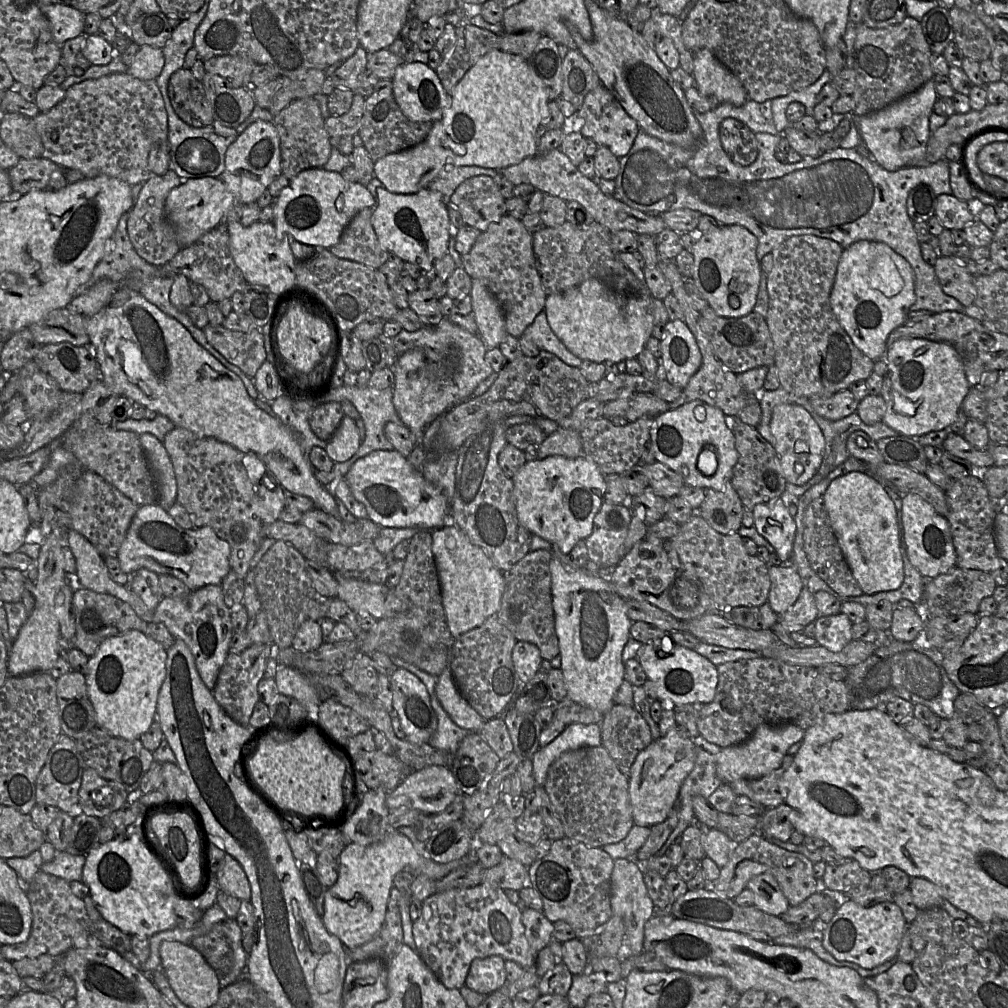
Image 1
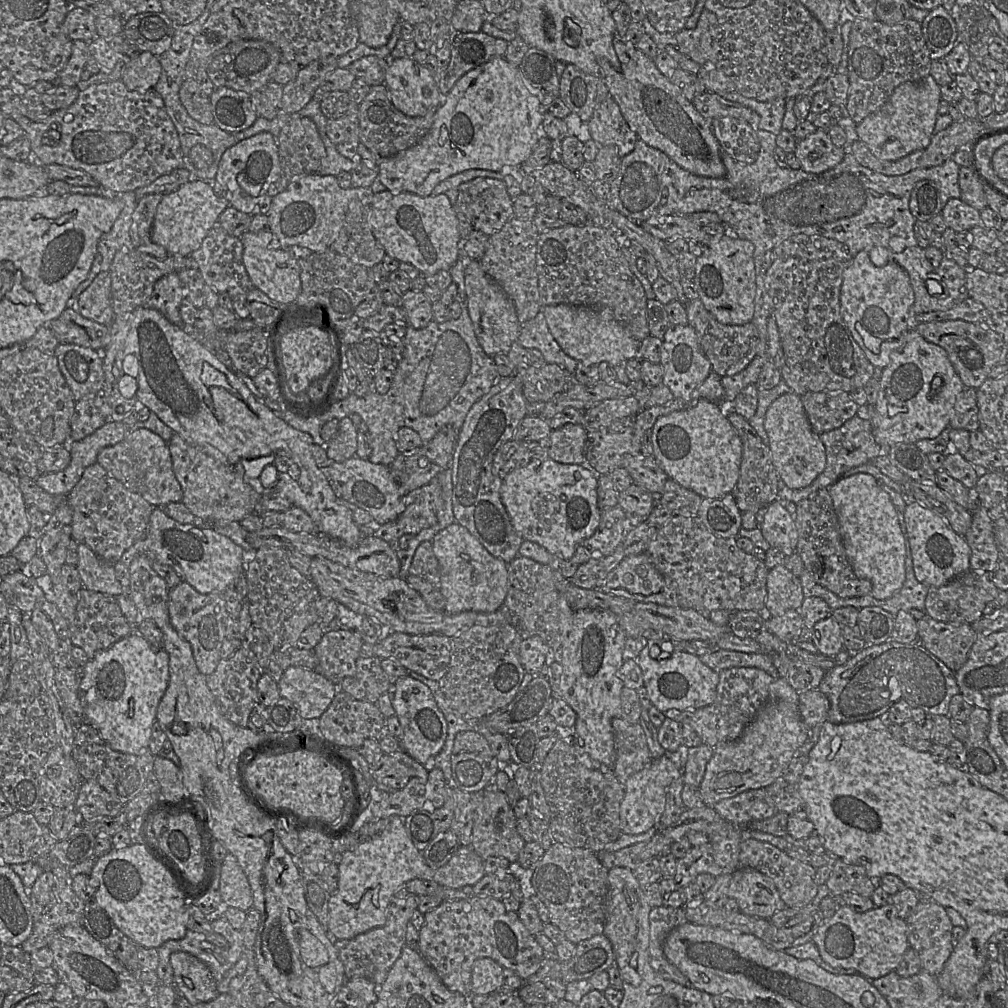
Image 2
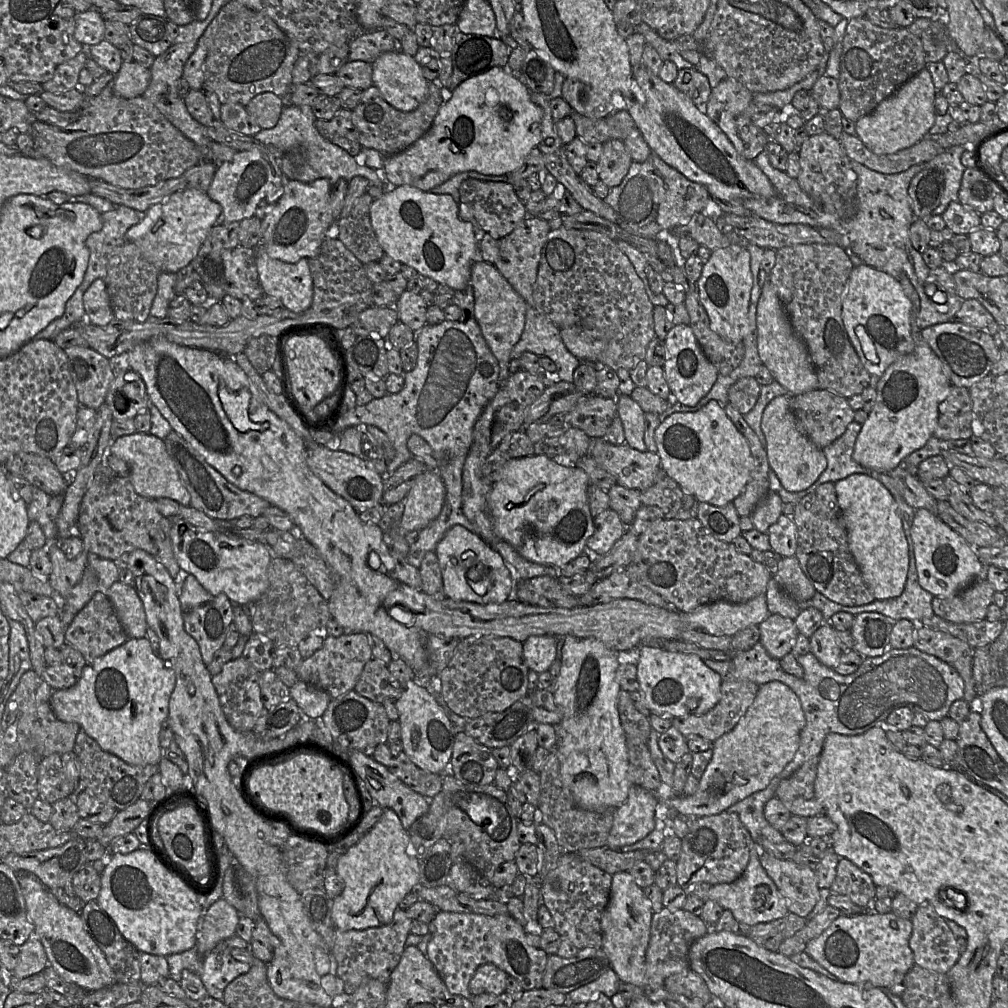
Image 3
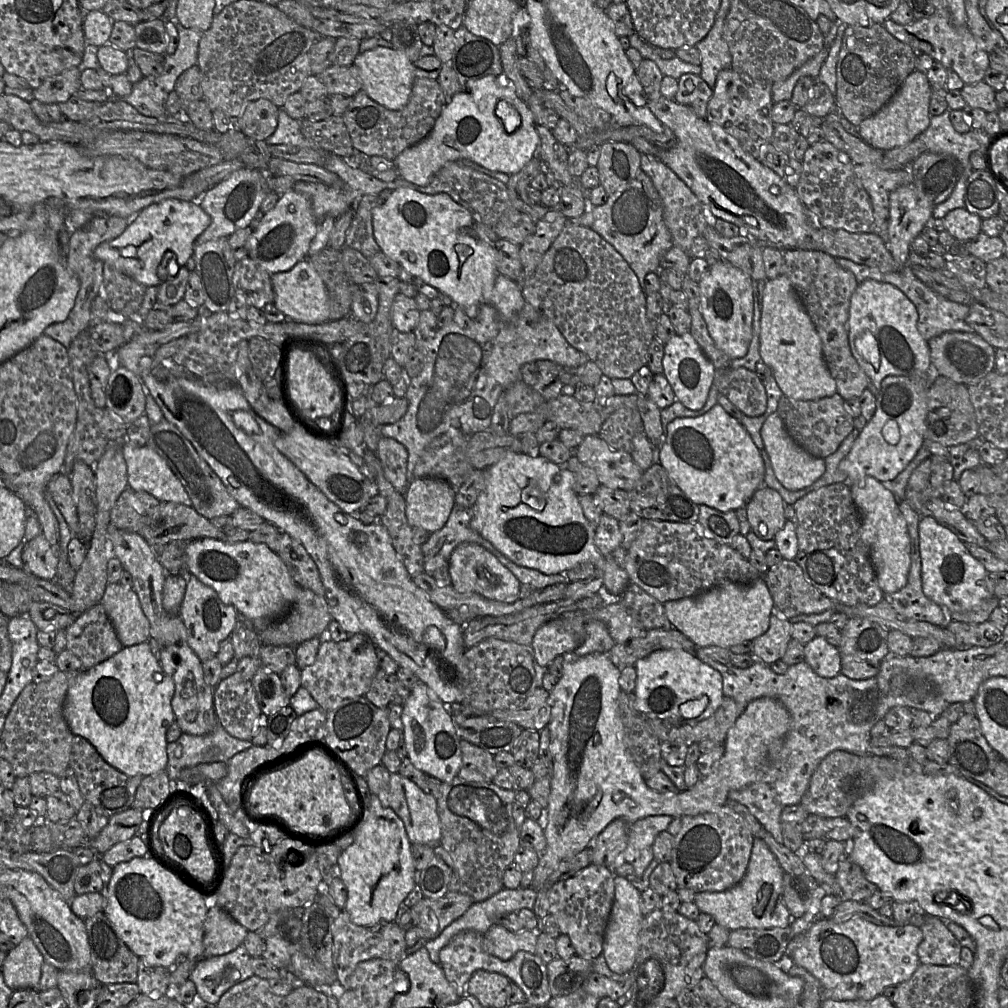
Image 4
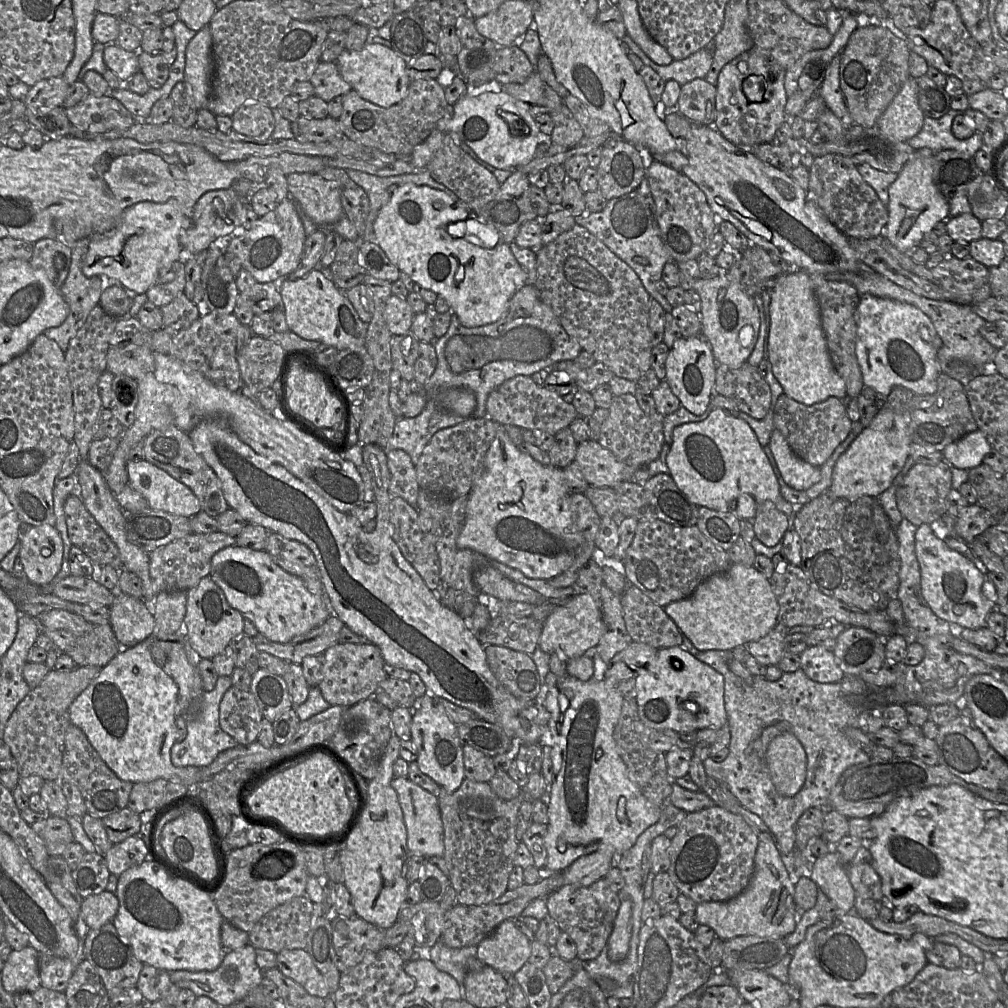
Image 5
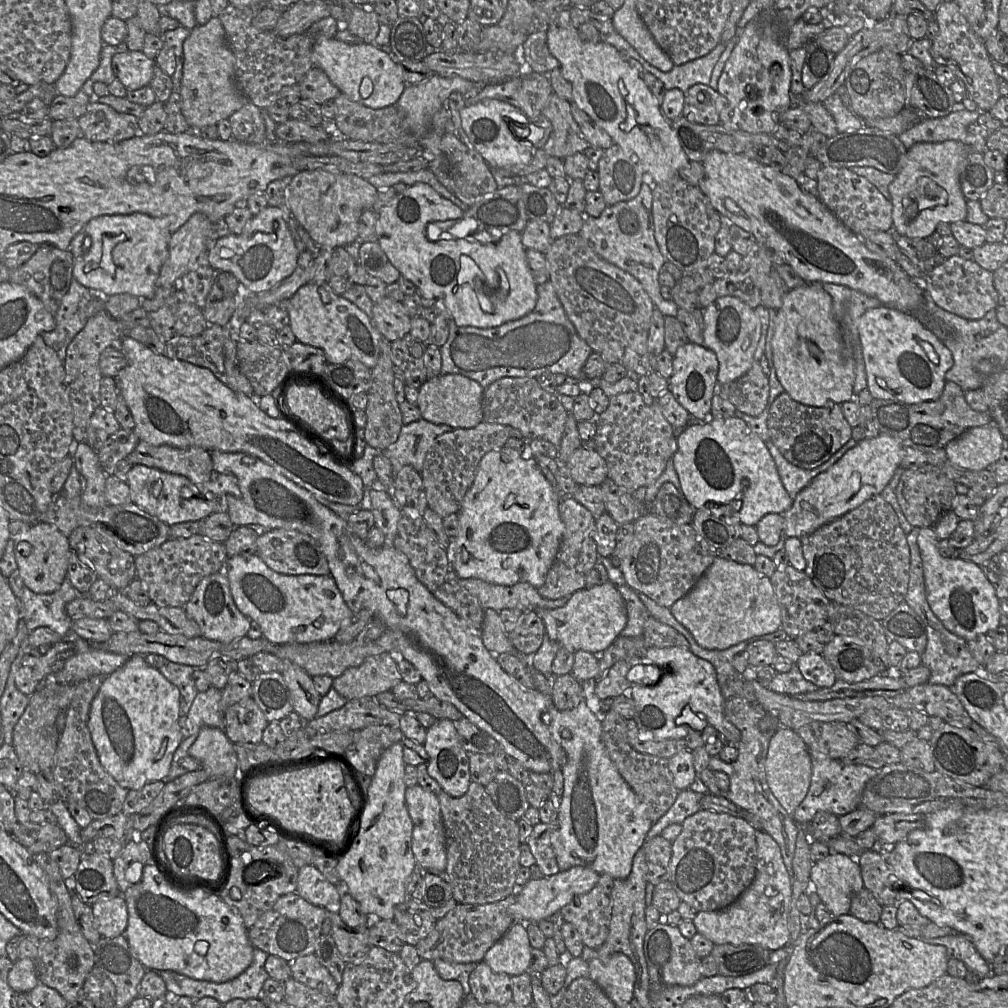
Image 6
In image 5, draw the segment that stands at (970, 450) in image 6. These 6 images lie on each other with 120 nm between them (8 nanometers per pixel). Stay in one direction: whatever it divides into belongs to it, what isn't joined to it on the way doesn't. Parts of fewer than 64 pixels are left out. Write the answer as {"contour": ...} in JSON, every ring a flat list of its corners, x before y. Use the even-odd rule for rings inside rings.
{"contour":[[977,429,950,443,941,452,951,466,970,470,982,464,991,449,984,432]]}

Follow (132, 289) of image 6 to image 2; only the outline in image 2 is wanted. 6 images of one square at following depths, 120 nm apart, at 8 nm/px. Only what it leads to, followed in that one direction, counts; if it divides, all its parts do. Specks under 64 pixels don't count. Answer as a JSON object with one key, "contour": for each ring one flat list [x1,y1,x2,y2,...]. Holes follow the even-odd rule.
{"contour":[[188,179,161,195,153,223,153,240,166,257,187,258,197,252,229,203,222,191,202,179]]}

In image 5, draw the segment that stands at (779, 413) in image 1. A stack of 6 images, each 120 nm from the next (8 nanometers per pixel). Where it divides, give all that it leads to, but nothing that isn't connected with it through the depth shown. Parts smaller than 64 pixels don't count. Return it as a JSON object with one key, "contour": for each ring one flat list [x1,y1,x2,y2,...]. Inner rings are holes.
{"contour":[[779,430,772,431,768,445,788,486,795,490,806,490,820,480,820,468,796,455]]}

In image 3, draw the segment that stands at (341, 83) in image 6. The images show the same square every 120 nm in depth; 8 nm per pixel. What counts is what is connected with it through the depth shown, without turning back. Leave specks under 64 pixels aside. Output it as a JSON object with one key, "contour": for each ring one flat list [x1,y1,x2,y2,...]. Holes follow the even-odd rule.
{"contour":[[385,52,372,63,372,80,382,97,394,108,411,112,422,104,429,91,423,67,404,52]]}

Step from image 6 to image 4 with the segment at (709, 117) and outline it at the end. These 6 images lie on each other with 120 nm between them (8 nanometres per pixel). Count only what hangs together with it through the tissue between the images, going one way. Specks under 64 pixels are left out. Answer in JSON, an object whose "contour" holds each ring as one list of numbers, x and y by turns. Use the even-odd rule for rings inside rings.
{"contour":[[683,74,678,80,678,91,674,100,691,107,700,118,706,118,707,107,713,89,695,74]]}

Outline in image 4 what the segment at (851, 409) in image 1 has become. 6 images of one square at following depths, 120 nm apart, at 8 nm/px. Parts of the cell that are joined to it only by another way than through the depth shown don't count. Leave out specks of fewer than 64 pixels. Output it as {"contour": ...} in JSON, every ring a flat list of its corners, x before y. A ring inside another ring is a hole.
{"contour":[[840,394,816,400,795,400,783,395,777,407,786,431,790,437,812,456,825,459,836,452,840,444,854,429,854,418,844,407]]}

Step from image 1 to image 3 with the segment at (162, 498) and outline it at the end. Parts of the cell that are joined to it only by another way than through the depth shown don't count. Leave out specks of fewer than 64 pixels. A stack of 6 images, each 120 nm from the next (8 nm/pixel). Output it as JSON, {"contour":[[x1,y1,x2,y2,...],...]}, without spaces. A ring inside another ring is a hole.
{"contour":[[135,432,113,440,110,452,128,464,129,480,138,495,152,500,168,498,182,506,190,506,190,495,182,484,162,439,149,433]]}

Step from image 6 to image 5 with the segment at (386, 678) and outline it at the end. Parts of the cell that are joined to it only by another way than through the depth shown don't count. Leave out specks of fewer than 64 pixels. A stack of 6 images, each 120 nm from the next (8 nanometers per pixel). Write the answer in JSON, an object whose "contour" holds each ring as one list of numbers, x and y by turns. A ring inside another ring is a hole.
{"contour":[[337,643,323,653,323,658,322,680,318,688,331,706,348,708,362,700,373,698,380,682,388,677,384,671,385,661,381,652,371,643]]}

